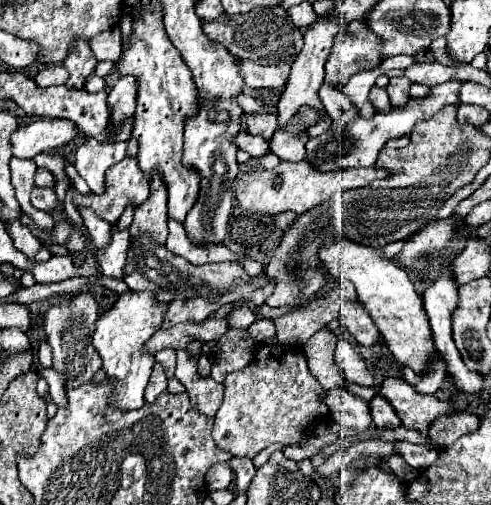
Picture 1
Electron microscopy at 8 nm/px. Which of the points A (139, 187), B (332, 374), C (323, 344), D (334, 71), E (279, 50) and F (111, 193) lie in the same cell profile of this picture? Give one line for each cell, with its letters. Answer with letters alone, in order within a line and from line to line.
A F
B C
D
E

